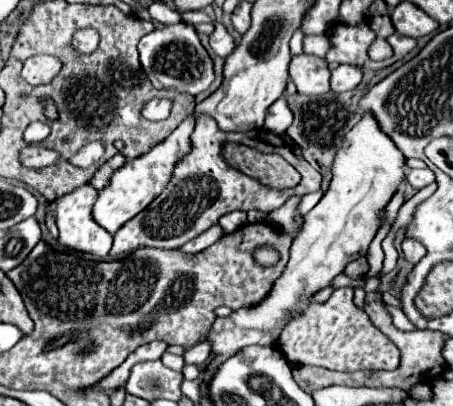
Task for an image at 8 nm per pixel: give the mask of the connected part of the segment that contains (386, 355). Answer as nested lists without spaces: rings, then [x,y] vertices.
[[[350,287],[336,289],[332,297],[320,305],[310,305],[304,315],[290,319],[284,327],[278,345],[290,363],[320,365],[334,371],[376,371],[394,369],[400,361],[398,347],[380,333],[368,315],[354,305],[354,291]]]

